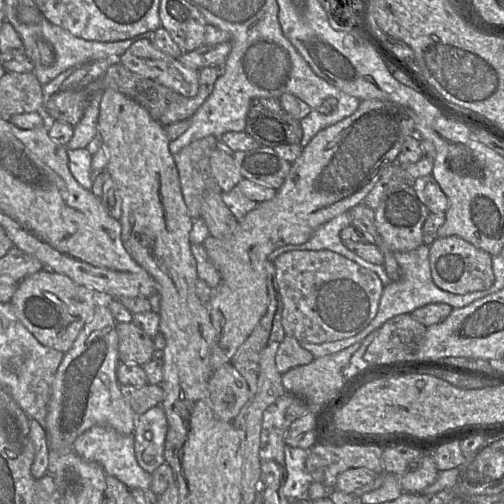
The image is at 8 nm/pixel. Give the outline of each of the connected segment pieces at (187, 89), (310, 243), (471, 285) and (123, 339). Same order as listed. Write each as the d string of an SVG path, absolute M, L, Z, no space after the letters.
M150 39L135 41L117 61L130 72L149 78L185 96L198 93L198 70L188 68L157 49Z
M347 211L321 225L307 242L300 245L290 244L277 248L269 255L269 260L274 262L281 254L291 251L329 250L356 262L363 268L373 271L378 275L384 286L389 285L391 280L383 264L370 263L343 245L340 232L349 225L351 225L351 218L350 212Z
M459 236L436 238L429 246L429 262L435 285L453 294L487 290L494 283L492 256Z
M133 322L117 323L119 361L123 364L143 366L152 360L153 338Z

